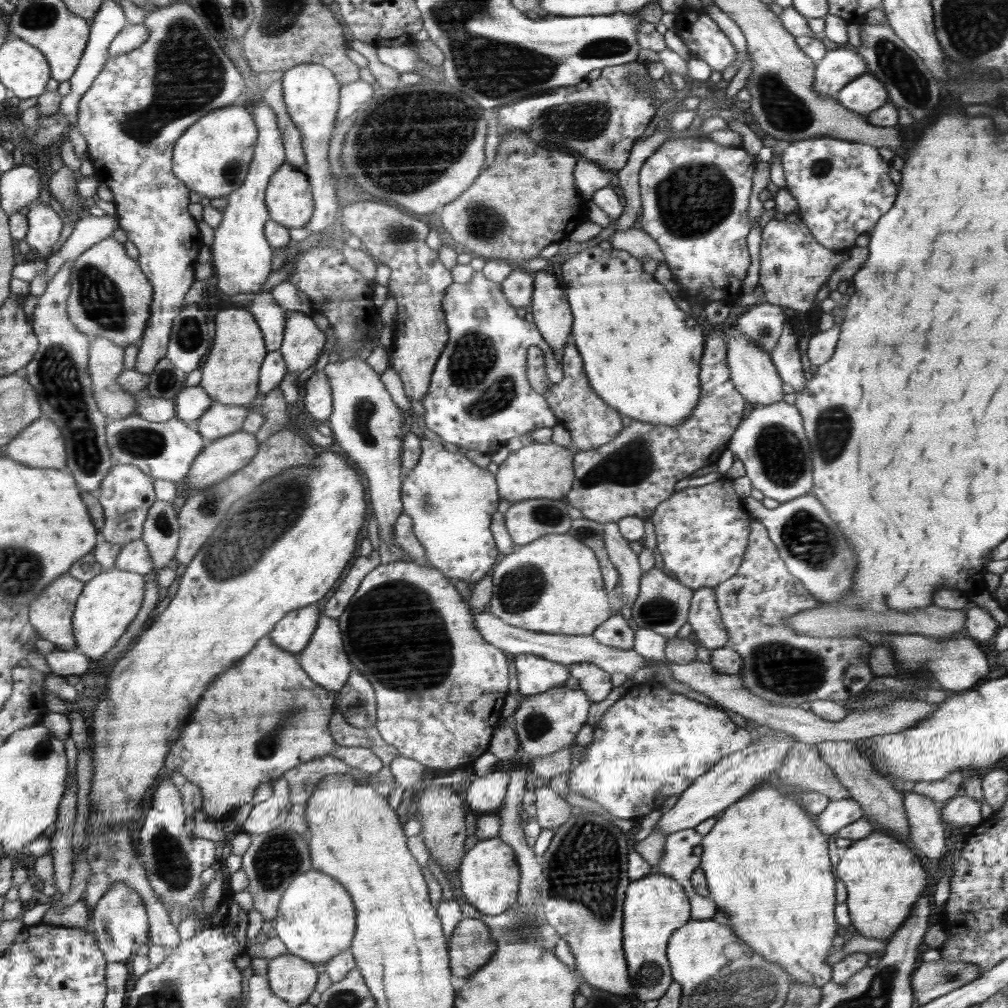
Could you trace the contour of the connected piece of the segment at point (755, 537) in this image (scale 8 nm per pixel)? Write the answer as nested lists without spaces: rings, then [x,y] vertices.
[[[754,519],[746,548],[748,551],[737,575],[713,587],[728,632],[726,646],[738,652],[743,660],[739,673],[743,686],[764,700],[791,707],[813,700],[832,700],[841,704],[865,692],[870,681],[875,678],[869,665],[873,646],[859,636],[828,638],[798,633],[792,625],[788,625],[788,620],[816,608],[820,602],[789,572],[780,550],[770,540],[768,529],[760,521]]]

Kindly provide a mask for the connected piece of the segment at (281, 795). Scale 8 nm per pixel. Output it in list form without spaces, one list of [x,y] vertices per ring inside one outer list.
[[[282,778],[273,784],[272,792],[273,795],[268,800],[253,806],[243,824],[245,833],[262,834],[285,823],[293,806],[289,799],[289,784]]]

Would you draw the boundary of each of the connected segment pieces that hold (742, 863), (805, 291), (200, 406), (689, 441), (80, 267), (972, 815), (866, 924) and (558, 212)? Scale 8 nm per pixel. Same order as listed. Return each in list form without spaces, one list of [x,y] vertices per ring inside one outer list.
[[[764,782],[764,784],[746,794],[740,801],[722,811],[718,820],[714,823],[713,829],[708,834],[705,834],[701,845],[703,853],[700,867],[704,870],[710,890],[709,898],[717,904],[718,911],[728,915],[728,918],[730,918],[729,927],[733,928],[734,932],[738,932],[738,936],[754,952],[762,954],[771,963],[779,964],[791,976],[794,983],[823,987],[826,983],[832,981],[833,978],[830,978],[830,974],[833,974],[833,972],[830,970],[830,966],[826,966],[826,956],[828,956],[828,952],[832,948],[832,938],[836,938],[836,930],[838,930],[836,916],[834,916],[834,908],[836,908],[834,882],[836,882],[836,878],[832,874],[832,864],[830,864],[830,858],[828,858],[826,836],[817,827],[817,824],[814,824],[814,820],[794,802],[794,798],[790,800],[784,798],[780,794],[780,790],[776,790],[776,786],[773,786],[770,782]]]
[[[772,218],[762,227],[758,285],[764,290],[766,302],[792,308],[795,312],[792,322],[800,329],[814,330],[818,326],[816,324],[818,318],[810,318],[802,314],[814,312],[816,292],[826,284],[828,276],[839,268],[844,260],[848,261],[850,253],[818,244],[804,222],[794,223]]]
[[[200,385],[184,386],[174,401],[176,417],[187,423],[196,423],[214,403],[213,397]]]
[[[718,334],[710,335],[709,340],[706,340],[705,356],[702,359],[701,398],[692,416],[676,427],[632,420],[616,439],[604,447],[577,452],[573,460],[576,481],[564,499],[578,508],[584,517],[601,523],[617,522],[625,516],[650,520],[656,508],[676,493],[676,482],[696,472],[696,468],[700,470],[708,464],[716,464],[722,452],[729,448],[728,442],[732,442],[734,431],[740,426],[742,416],[746,415],[744,408],[748,408],[748,405],[744,404],[744,396],[739,389],[734,390],[732,372],[728,372],[728,369],[727,344]]]
[[[110,236],[88,248],[73,264],[70,279],[72,290],[67,302],[69,319],[90,338],[106,337],[113,344],[121,345],[124,348],[136,346],[136,342],[142,338],[142,334],[145,334],[145,328],[151,318],[153,285],[142,272],[137,261],[129,256],[125,245]]]
[[[962,793],[956,795],[940,808],[942,823],[950,830],[958,830],[966,824],[975,827],[980,820],[981,803]]]
[[[873,831],[866,838],[853,841],[835,867],[847,890],[851,924],[866,938],[892,938],[926,892],[926,872],[920,860],[905,843],[900,844],[885,833]]]
[[[514,132],[513,135],[506,136],[497,148],[497,156],[494,158],[494,161],[485,171],[482,171],[481,175],[478,175],[477,180],[472,186],[470,186],[459,199],[454,200],[453,203],[445,204],[441,208],[441,225],[444,226],[446,232],[457,242],[459,249],[475,252],[476,255],[481,255],[486,260],[501,258],[508,262],[515,262],[515,264],[525,264],[527,260],[538,257],[540,250],[546,248],[550,242],[560,242],[562,238],[568,238],[568,234],[570,234],[576,226],[588,222],[588,220],[586,220],[586,204],[584,204],[584,200],[582,200],[580,191],[576,190],[574,176],[572,176],[572,170],[574,170],[574,166],[576,166],[576,158],[574,158],[574,155],[564,154],[564,156],[554,156],[554,170],[552,170],[552,162],[550,162],[550,158],[548,158],[548,150],[546,151],[546,156],[538,156],[540,150],[544,150],[544,148],[534,142],[534,140],[530,140],[530,138],[526,136],[526,134],[522,134],[522,132]]]

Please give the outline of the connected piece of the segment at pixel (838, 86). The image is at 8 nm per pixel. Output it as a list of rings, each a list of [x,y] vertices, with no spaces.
[[[831,46],[817,62],[815,90],[822,97],[836,96],[846,84],[868,73],[868,62],[855,50]]]

